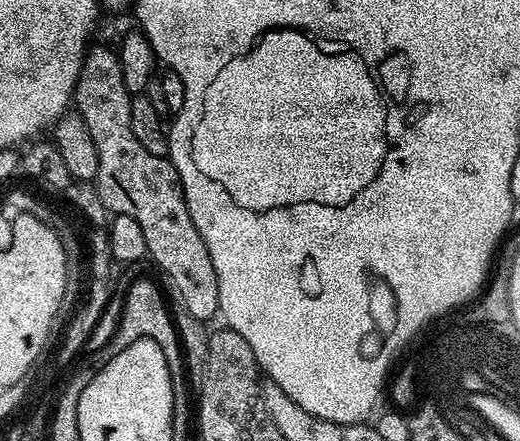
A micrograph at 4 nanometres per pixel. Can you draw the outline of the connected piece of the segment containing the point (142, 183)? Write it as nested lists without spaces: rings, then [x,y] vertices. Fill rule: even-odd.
[[[96,46],[89,51],[86,65],[82,68],[82,76],[78,79],[76,110],[81,114],[84,124],[88,124],[88,132],[92,132],[92,140],[100,156],[100,168],[96,179],[100,200],[111,215],[132,216],[132,220],[140,224],[144,232],[144,244],[149,261],[154,261],[170,277],[170,282],[178,293],[177,301],[181,306],[188,308],[188,312],[192,312],[196,320],[209,323],[210,318],[217,319],[220,314],[218,277],[216,268],[212,268],[212,256],[208,256],[208,248],[200,232],[196,232],[196,224],[192,224],[192,216],[188,212],[178,170],[172,165],[169,157],[152,156],[152,152],[148,152],[148,148],[144,148],[144,144],[136,140],[132,132],[132,112],[130,111],[132,94],[124,84],[124,72],[118,55],[113,49],[105,50],[102,46]]]

